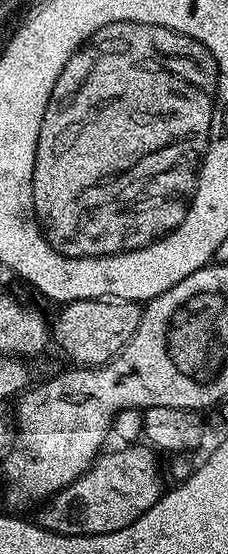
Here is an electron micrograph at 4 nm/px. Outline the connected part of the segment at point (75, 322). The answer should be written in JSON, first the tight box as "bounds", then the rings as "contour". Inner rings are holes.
{"bounds":[50,299,144,367],"contour":[[[83,299],[73,303],[63,304],[59,308],[60,316],[56,323],[51,324],[50,339],[68,359],[73,359],[73,364],[82,367],[102,367],[108,363],[119,351],[134,337],[134,329],[138,329],[138,321],[142,317],[144,307],[139,302],[130,299]]]}

